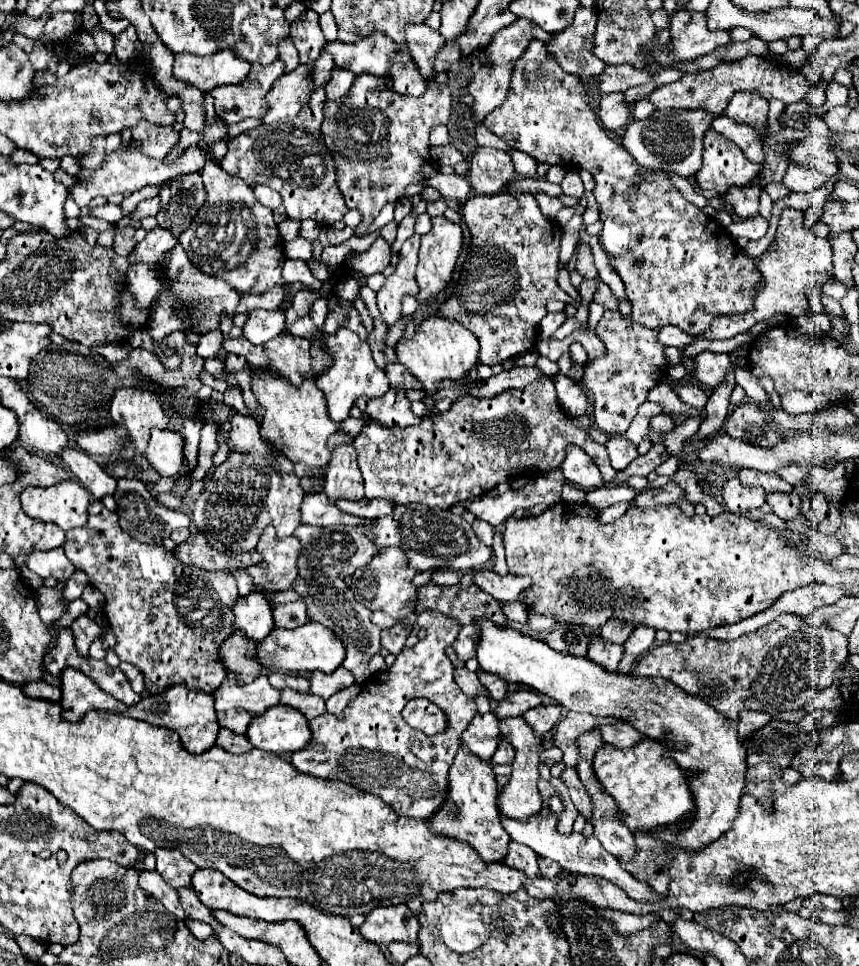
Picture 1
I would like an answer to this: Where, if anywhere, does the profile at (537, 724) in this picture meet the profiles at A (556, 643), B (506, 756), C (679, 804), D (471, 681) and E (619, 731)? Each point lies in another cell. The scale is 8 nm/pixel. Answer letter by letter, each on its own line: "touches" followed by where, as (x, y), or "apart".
A: apart
B: apart
C: apart
D: apart
E: apart

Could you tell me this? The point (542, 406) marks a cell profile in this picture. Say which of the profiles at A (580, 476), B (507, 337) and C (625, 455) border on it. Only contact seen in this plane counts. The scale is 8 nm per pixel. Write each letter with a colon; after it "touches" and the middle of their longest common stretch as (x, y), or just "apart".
A: touches (587, 456)
B: apart
C: touches (609, 459)

